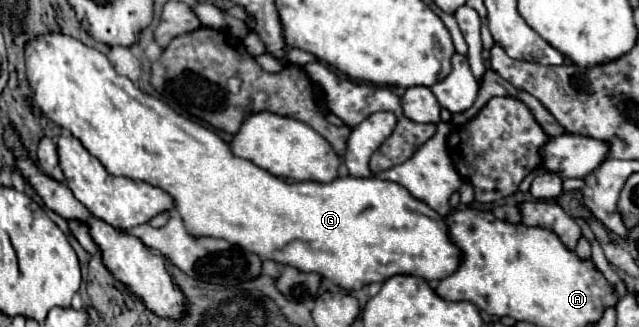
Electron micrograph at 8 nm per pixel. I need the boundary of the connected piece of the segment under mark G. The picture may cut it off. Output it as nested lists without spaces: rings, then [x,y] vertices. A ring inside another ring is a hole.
[[[67,35],[37,37],[29,43],[25,59],[27,79],[41,111],[51,121],[71,131],[111,175],[139,179],[169,193],[175,211],[193,237],[225,239],[261,259],[291,265],[299,271],[319,273],[347,291],[357,291],[373,281],[383,283],[395,275],[441,281],[459,267],[461,253],[449,241],[443,217],[393,181],[347,175],[331,183],[287,183],[273,177],[251,161],[237,157],[231,147],[207,127],[181,117],[163,101],[139,91],[131,79],[113,69],[111,61],[101,51]]]

